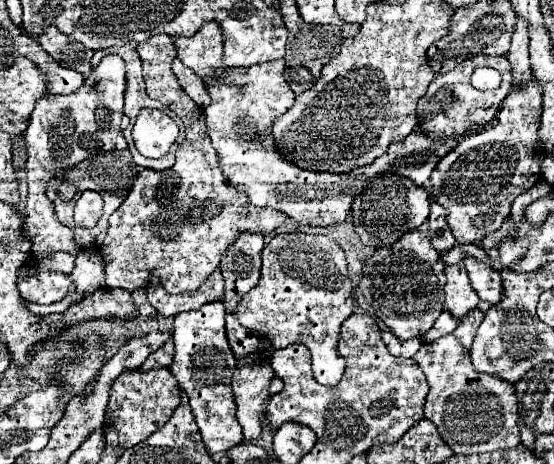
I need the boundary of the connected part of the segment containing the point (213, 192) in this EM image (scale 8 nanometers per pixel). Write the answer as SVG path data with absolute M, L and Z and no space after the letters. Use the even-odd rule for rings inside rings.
M156 34L148 38L146 42L138 44L138 54L142 60L144 68L144 82L146 82L146 94L150 98L156 98L164 102L170 110L174 110L178 116L182 116L184 126L186 126L186 140L180 144L176 150L176 164L168 170L142 170L130 194L126 200L112 212L108 218L108 234L104 238L104 244L100 246L100 254L104 258L104 270L108 278L110 288L124 288L128 292L134 292L138 288L148 288L152 274L160 278L160 286L168 294L180 294L180 292L190 292L198 290L206 278L218 268L218 262L228 250L228 246L238 238L242 232L252 232L252 234L272 234L278 226L284 224L286 216L282 212L270 210L270 208L256 208L250 204L246 194L236 194L236 190L230 190L224 182L224 174L218 166L218 156L216 150L210 146L210 138L206 134L205 115L202 108L198 108L196 102L190 100L190 96L180 88L178 78L170 70L170 62L176 56L172 38L168 34Z

